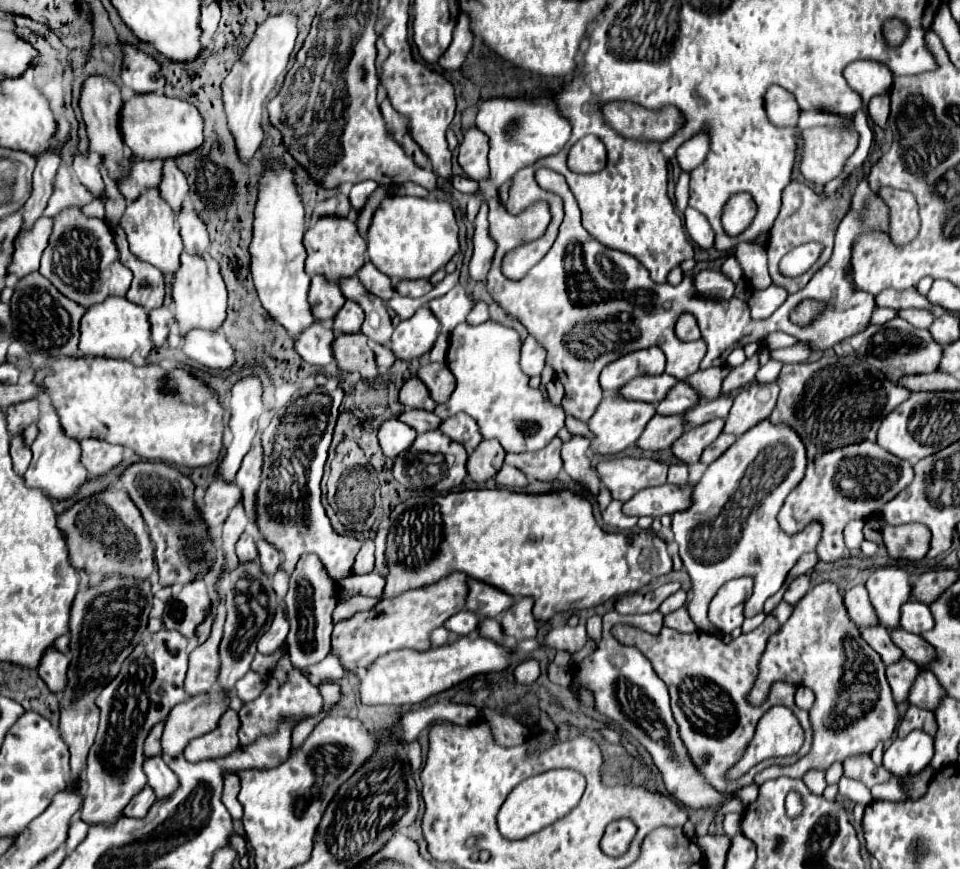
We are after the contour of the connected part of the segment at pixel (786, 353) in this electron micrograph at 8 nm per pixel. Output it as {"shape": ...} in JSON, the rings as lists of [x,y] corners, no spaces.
{"shape":[[[798,342],[798,344],[792,346],[792,348],[770,350],[770,358],[772,358],[772,360],[778,360],[778,362],[782,362],[782,364],[786,364],[786,362],[802,362],[804,356],[810,356],[810,352],[812,352],[812,350],[808,348],[808,344]]]}

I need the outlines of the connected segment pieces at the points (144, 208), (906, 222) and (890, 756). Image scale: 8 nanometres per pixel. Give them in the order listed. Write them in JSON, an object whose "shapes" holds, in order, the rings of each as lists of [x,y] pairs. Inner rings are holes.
{"shapes":[[[[148,188],[144,194],[140,194],[134,202],[130,202],[124,210],[124,216],[120,220],[120,226],[126,230],[130,250],[144,262],[150,262],[152,266],[160,268],[162,272],[176,272],[180,264],[180,252],[184,250],[182,238],[176,224],[176,214],[172,208],[160,198],[160,192],[156,188]]],[[[880,188],[880,196],[890,206],[892,224],[898,228],[898,234],[890,234],[894,244],[902,246],[902,244],[912,242],[920,228],[914,196],[906,190],[896,190],[896,188]]],[[[914,730],[906,738],[896,738],[884,752],[884,766],[892,774],[920,772],[934,756],[934,736]]]]}

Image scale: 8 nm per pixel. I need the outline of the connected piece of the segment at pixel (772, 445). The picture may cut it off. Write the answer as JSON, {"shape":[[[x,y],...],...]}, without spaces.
{"shape":[[[764,420],[764,424],[758,424],[756,428],[752,428],[752,432],[740,436],[718,460],[714,460],[708,466],[700,482],[692,488],[690,506],[672,516],[672,532],[680,546],[680,558],[692,580],[692,598],[688,604],[688,612],[700,632],[716,634],[716,628],[708,624],[706,614],[714,592],[724,582],[742,576],[750,576],[754,580],[752,598],[748,598],[744,606],[745,618],[753,617],[754,614],[760,614],[764,602],[780,590],[788,570],[798,562],[798,558],[804,552],[814,552],[820,540],[820,524],[812,522],[802,532],[790,536],[780,528],[776,518],[786,496],[802,480],[804,464],[806,464],[806,450],[800,436],[796,436],[796,432],[792,432],[790,428],[776,428],[770,420]]]}

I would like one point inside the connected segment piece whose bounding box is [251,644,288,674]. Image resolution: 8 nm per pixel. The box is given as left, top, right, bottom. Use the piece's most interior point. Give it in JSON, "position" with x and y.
{"position":[263,664]}

